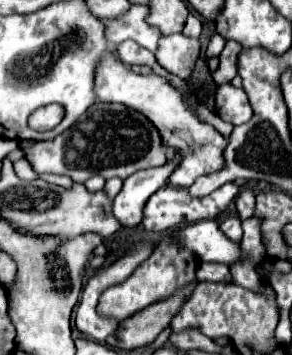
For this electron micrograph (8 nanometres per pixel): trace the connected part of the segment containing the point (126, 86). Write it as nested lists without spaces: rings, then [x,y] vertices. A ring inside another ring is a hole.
[[[110,54],[102,58],[102,64],[98,64],[98,76],[94,84],[100,102],[120,102],[128,108],[142,112],[162,132],[162,140],[166,146],[182,150],[182,162],[168,179],[172,186],[190,188],[198,176],[210,174],[222,166],[222,152],[226,148],[226,138],[212,126],[202,124],[196,118],[196,114],[186,108],[186,104],[182,102],[182,94],[166,80],[160,80],[160,76],[156,76],[154,72],[148,76],[134,74],[126,64],[118,62],[114,54]]]

